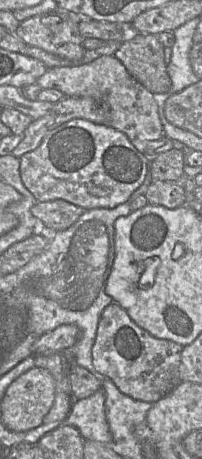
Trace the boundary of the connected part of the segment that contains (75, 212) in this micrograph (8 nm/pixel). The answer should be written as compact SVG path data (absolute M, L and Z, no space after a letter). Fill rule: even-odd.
M57 199L36 202L30 211L47 228L54 231L63 231L71 227L86 210L68 201Z

